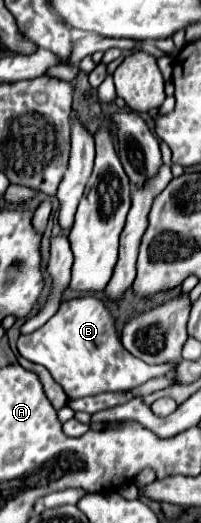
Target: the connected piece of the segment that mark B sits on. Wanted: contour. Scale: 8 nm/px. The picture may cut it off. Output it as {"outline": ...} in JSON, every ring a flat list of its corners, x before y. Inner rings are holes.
{"outline":[[79,296,61,302,57,314,33,334,23,334,17,342,23,358,45,366,65,394,73,398,95,396,101,392,127,392,151,378,161,378,177,368,173,364,145,364,121,344,117,320,99,296]]}

